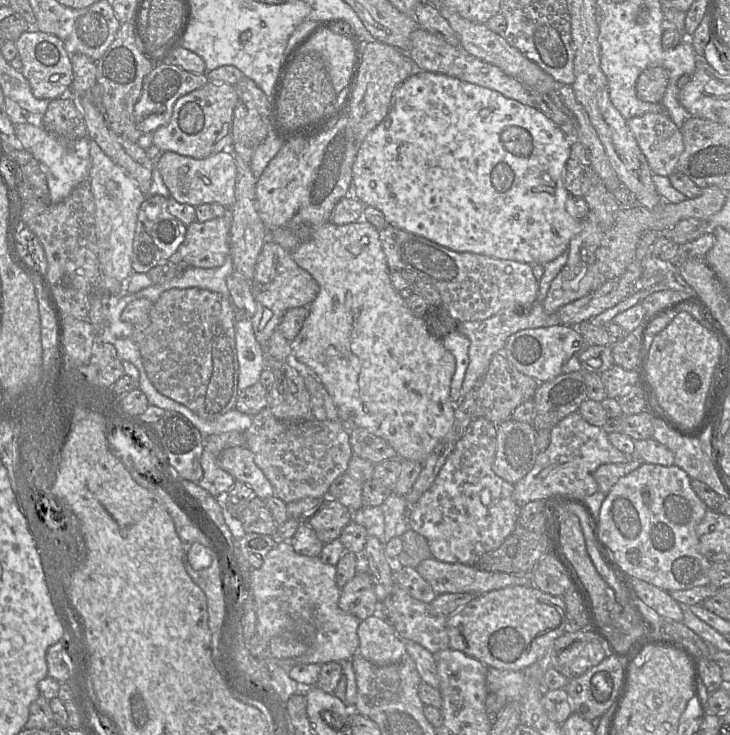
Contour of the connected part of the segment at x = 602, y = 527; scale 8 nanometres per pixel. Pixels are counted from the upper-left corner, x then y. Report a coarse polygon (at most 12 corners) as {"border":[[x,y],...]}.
{"border":[[643,463],[606,494],[599,536],[630,578],[710,584],[687,473]]}

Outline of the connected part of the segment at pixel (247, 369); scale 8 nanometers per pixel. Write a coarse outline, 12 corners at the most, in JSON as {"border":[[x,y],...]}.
{"border":[[250,320],[234,326],[238,390],[259,382],[265,355]]}

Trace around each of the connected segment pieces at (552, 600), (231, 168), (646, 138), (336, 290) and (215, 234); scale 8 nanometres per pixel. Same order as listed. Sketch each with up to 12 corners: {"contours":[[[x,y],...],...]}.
{"contours":[[[477,595],[446,619],[449,647],[487,667],[546,664],[562,597]],[[164,151],[155,163],[171,197],[194,207],[235,202],[235,155]],[[666,112],[627,123],[652,173],[675,173],[684,144]],[[312,227],[292,354],[348,428],[424,462],[454,356],[391,284],[379,230]],[[229,219],[188,225],[177,258],[216,268],[229,253]]]}

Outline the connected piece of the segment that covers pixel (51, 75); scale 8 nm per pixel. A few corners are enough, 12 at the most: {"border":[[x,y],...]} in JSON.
{"border":[[34,27],[15,42],[38,99],[71,93],[71,55]]}

